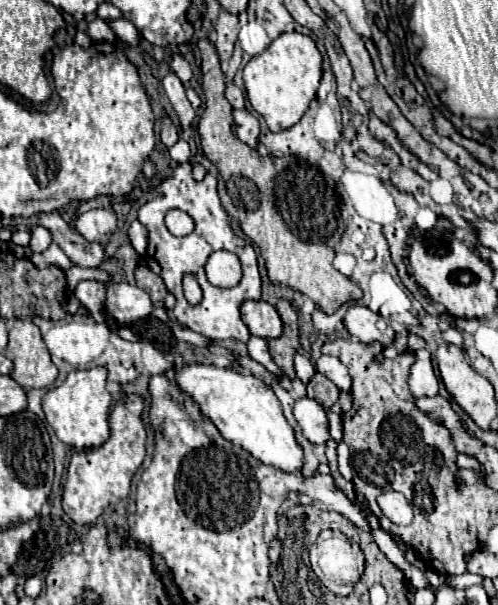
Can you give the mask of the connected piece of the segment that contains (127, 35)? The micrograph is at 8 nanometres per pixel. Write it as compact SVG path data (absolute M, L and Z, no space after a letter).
M119 18L119 20L105 20L109 24L109 28L115 32L117 38L121 38L125 44L137 44L139 40L139 34L135 30L135 26L131 22L127 22L125 18Z

